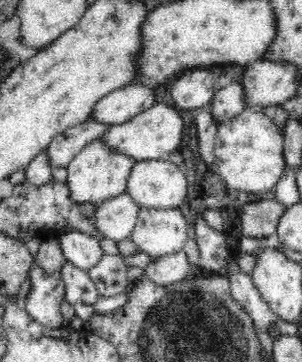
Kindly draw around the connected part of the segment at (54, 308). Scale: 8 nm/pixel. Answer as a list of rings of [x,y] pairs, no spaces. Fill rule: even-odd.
[[[34,261],[28,276],[31,283],[30,293],[21,303],[34,321],[50,329],[58,329],[64,325],[61,322],[60,306],[66,300],[66,285],[59,272],[60,270],[48,274]]]

